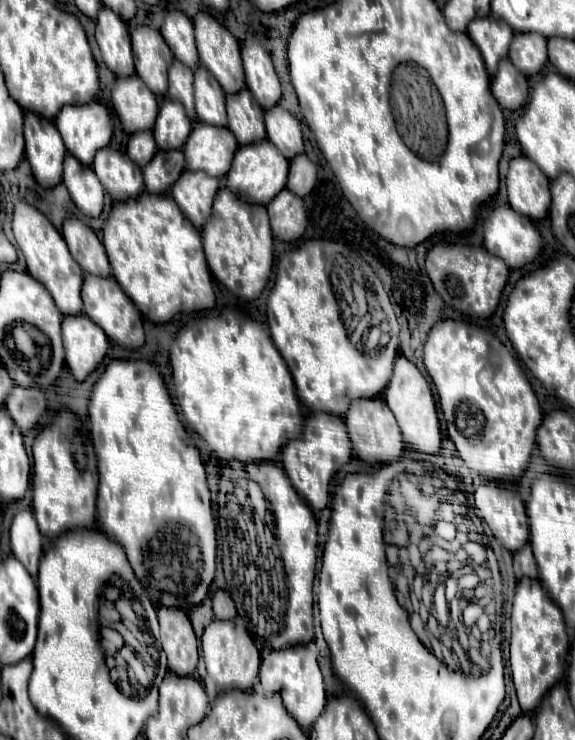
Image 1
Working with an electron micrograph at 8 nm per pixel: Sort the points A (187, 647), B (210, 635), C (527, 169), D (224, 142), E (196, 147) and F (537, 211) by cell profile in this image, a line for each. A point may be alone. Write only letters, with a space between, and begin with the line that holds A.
A
B
C F
D E

